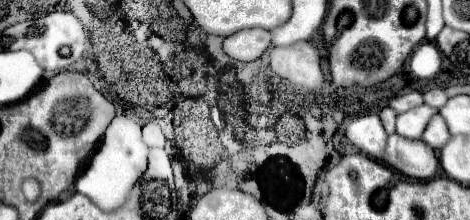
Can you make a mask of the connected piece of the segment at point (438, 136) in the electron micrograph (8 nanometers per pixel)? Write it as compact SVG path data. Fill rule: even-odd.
M435 116L435 120L429 122L429 126L423 134L423 142L427 142L433 150L441 150L449 142L449 138L451 138L449 128L441 116Z

